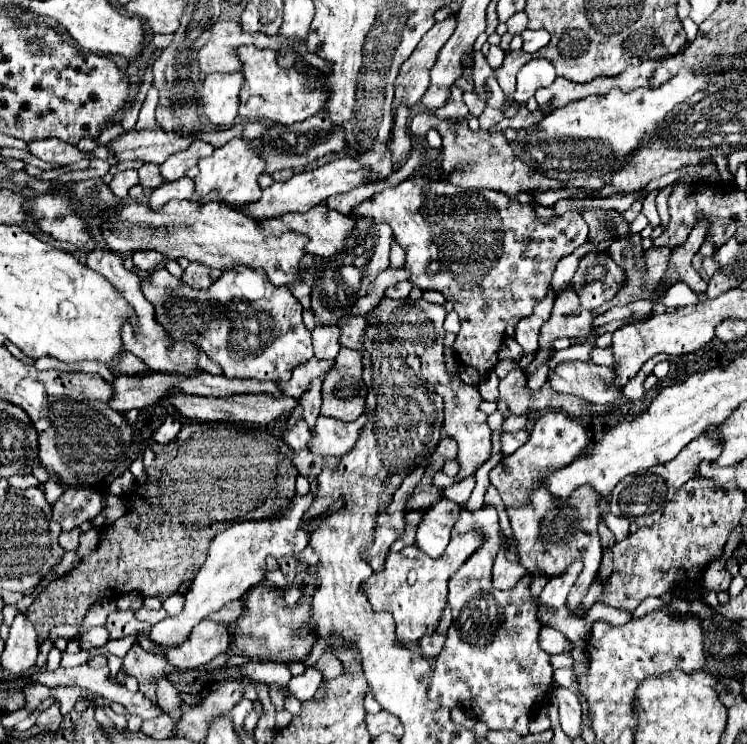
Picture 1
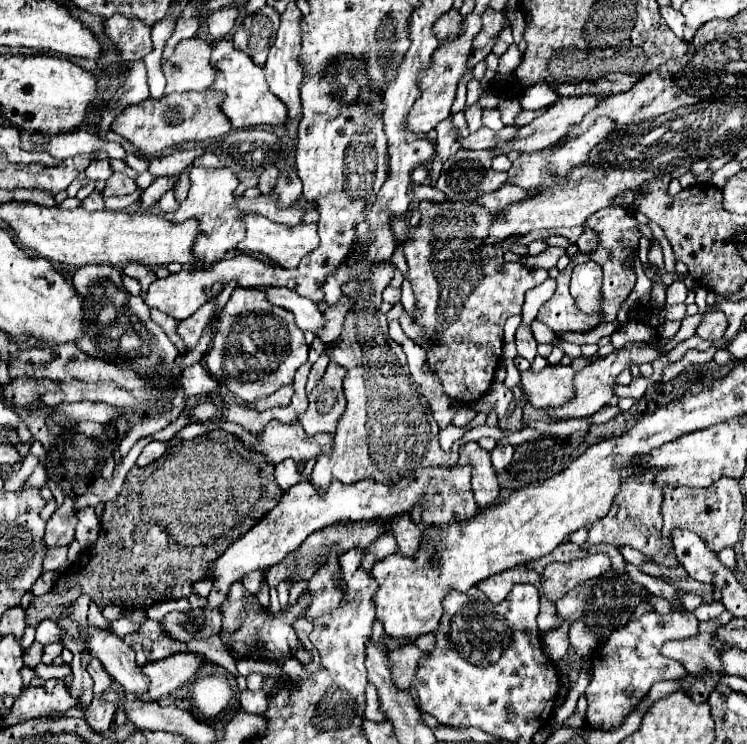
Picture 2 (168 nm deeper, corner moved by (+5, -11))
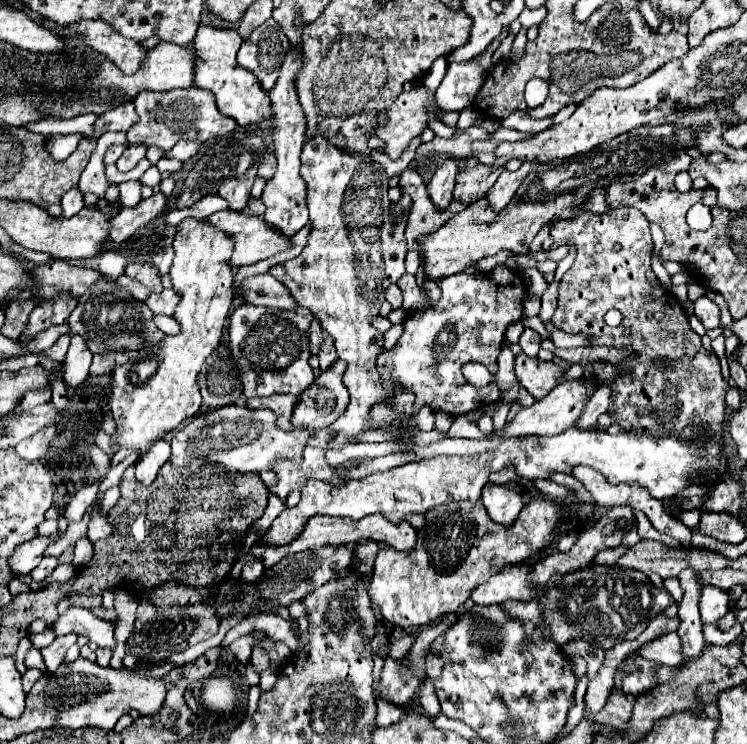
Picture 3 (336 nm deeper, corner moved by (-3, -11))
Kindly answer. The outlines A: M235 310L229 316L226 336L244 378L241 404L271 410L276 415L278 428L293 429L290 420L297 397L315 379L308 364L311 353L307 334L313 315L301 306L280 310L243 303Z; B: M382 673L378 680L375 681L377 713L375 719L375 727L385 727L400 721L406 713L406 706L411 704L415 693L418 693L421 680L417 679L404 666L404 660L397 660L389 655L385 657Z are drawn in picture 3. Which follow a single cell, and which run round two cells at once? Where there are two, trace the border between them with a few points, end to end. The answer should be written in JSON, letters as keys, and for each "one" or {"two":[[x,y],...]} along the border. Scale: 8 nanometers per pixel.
{"A":{"two":[[296,397],[289,393],[273,393],[266,396],[245,396],[243,398]]},"B":{"two":[[378,698],[392,703],[405,706]]}}

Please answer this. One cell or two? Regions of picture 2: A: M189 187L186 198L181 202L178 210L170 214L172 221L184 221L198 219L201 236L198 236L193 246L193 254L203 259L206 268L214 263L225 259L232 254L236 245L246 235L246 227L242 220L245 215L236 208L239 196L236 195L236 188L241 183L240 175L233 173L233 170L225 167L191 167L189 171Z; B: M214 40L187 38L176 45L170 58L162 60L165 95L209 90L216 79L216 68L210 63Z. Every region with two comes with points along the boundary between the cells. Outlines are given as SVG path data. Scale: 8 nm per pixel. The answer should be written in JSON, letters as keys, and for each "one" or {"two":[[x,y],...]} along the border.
{"A":"one","B":"one"}

